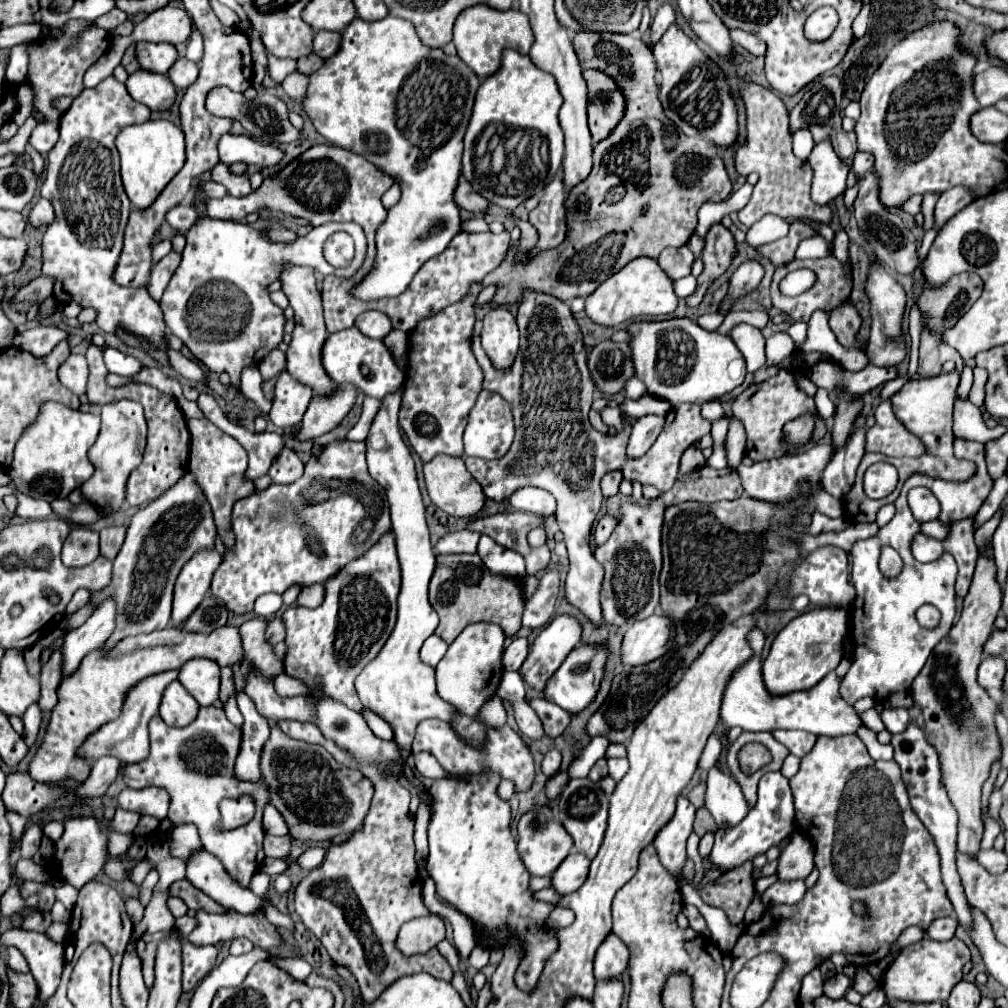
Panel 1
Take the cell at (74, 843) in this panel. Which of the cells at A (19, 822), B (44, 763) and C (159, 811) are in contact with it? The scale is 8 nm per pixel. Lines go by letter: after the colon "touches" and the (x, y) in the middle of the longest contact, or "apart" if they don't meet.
A: apart
B: apart
C: touches (128, 810)

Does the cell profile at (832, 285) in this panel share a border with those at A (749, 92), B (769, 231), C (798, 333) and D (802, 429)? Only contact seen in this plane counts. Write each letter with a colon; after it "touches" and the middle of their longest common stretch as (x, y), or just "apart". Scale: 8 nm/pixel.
A: touches (785, 263)
B: apart
C: touches (800, 321)
D: apart

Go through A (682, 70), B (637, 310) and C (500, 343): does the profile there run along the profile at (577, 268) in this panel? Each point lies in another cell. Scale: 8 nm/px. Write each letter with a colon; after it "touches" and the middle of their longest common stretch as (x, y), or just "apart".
A: touches (679, 127)
B: touches (620, 269)
C: touches (501, 304)

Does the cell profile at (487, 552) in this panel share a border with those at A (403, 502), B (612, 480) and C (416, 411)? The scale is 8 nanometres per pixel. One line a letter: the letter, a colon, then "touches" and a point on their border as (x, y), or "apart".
A: apart
B: apart
C: apart

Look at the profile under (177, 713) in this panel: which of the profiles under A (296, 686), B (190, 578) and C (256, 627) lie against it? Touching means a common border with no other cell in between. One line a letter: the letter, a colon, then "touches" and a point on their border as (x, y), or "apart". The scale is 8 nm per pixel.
A: apart
B: apart
C: apart

